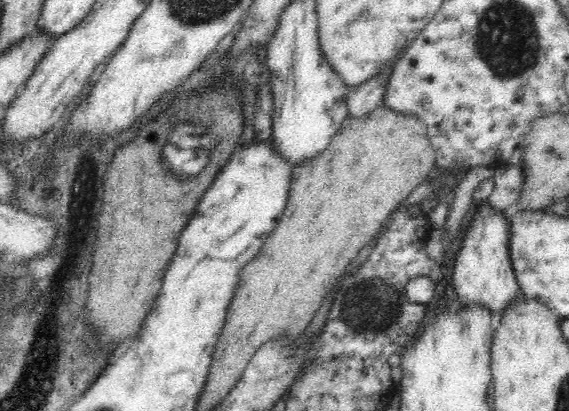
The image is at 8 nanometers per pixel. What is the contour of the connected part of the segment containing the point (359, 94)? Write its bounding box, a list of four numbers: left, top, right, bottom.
[347,68,392,118]

